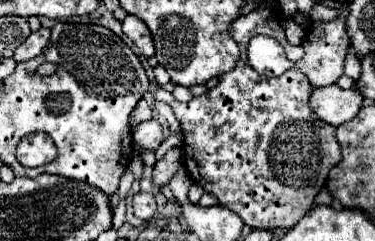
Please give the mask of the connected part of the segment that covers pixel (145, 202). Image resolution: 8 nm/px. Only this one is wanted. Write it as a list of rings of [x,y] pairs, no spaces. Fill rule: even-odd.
[[[135,193],[135,197],[133,197],[133,213],[135,213],[137,219],[151,221],[153,215],[155,215],[155,209],[157,209],[157,203],[155,203],[153,193]]]

